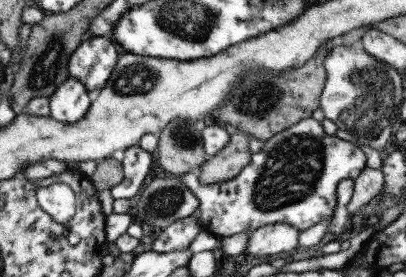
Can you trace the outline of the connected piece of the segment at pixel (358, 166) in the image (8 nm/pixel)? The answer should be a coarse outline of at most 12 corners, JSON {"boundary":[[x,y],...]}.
{"boundary":[[310,117],[229,181],[179,178],[223,238],[333,216],[367,157]]}

